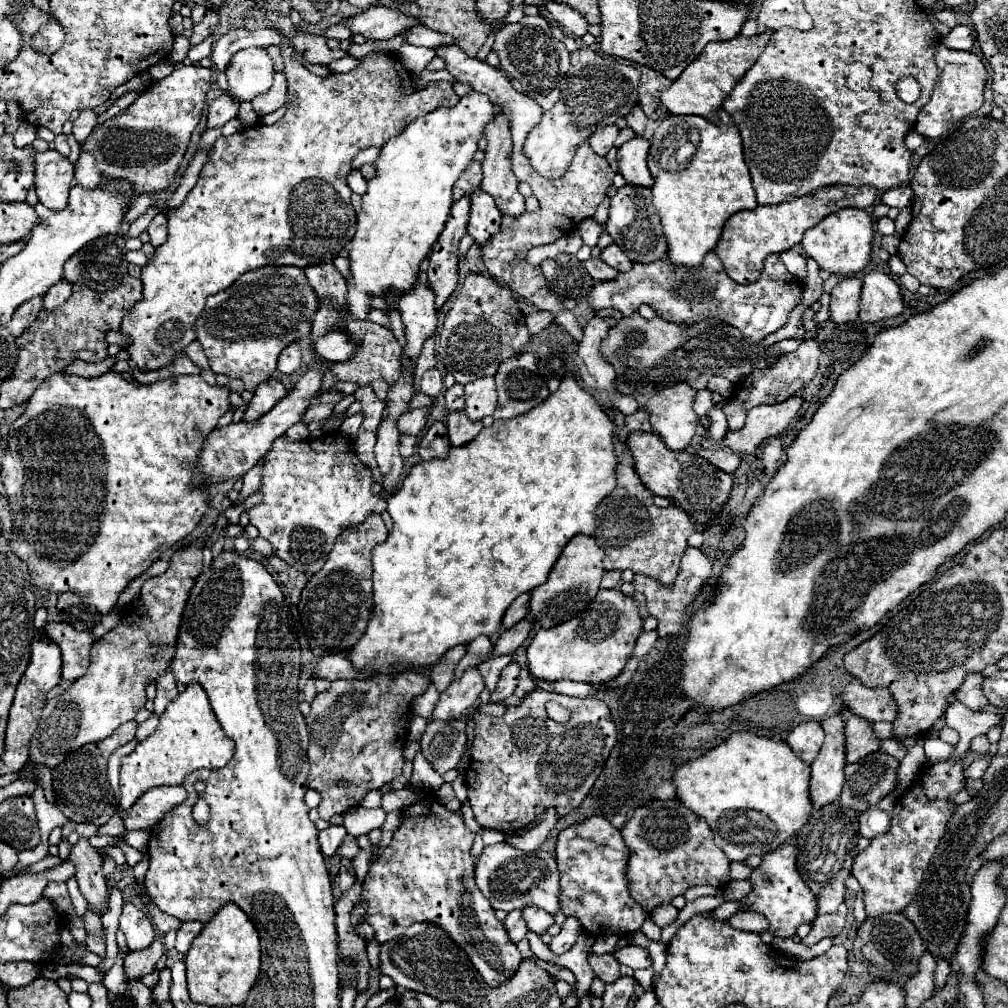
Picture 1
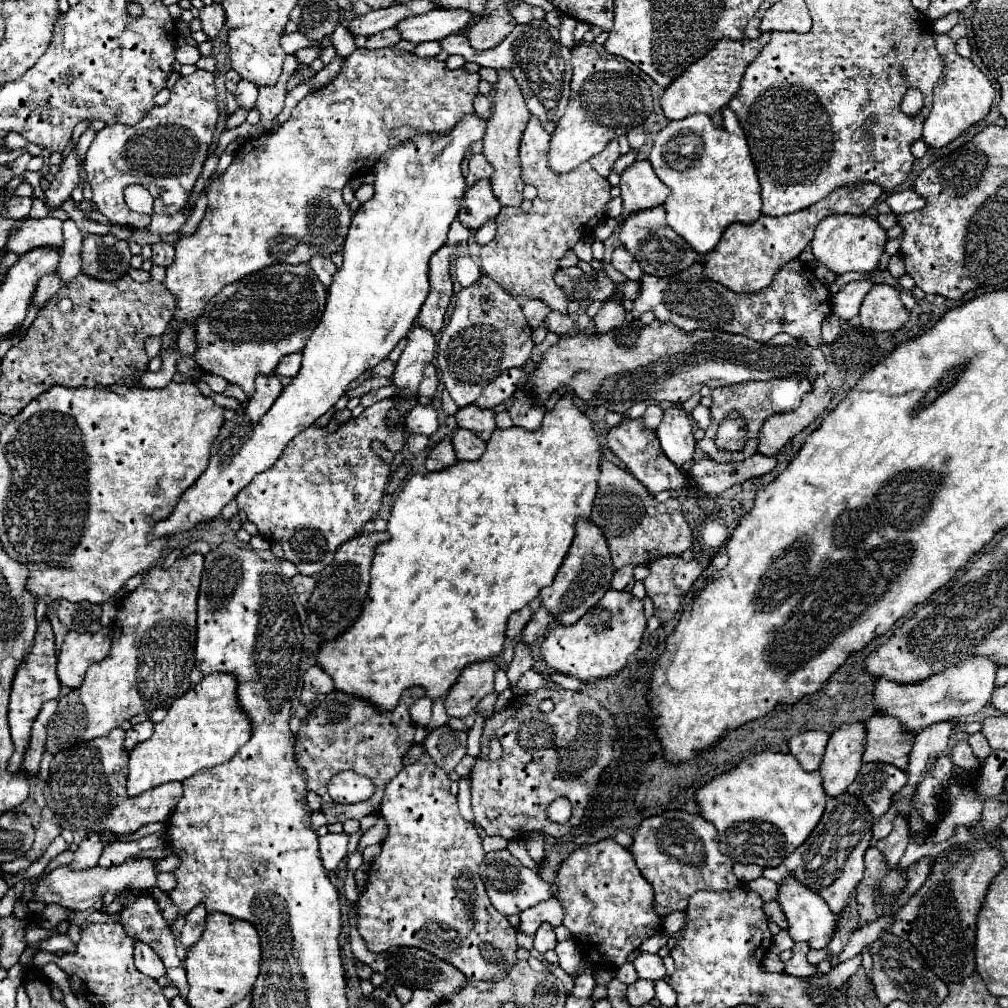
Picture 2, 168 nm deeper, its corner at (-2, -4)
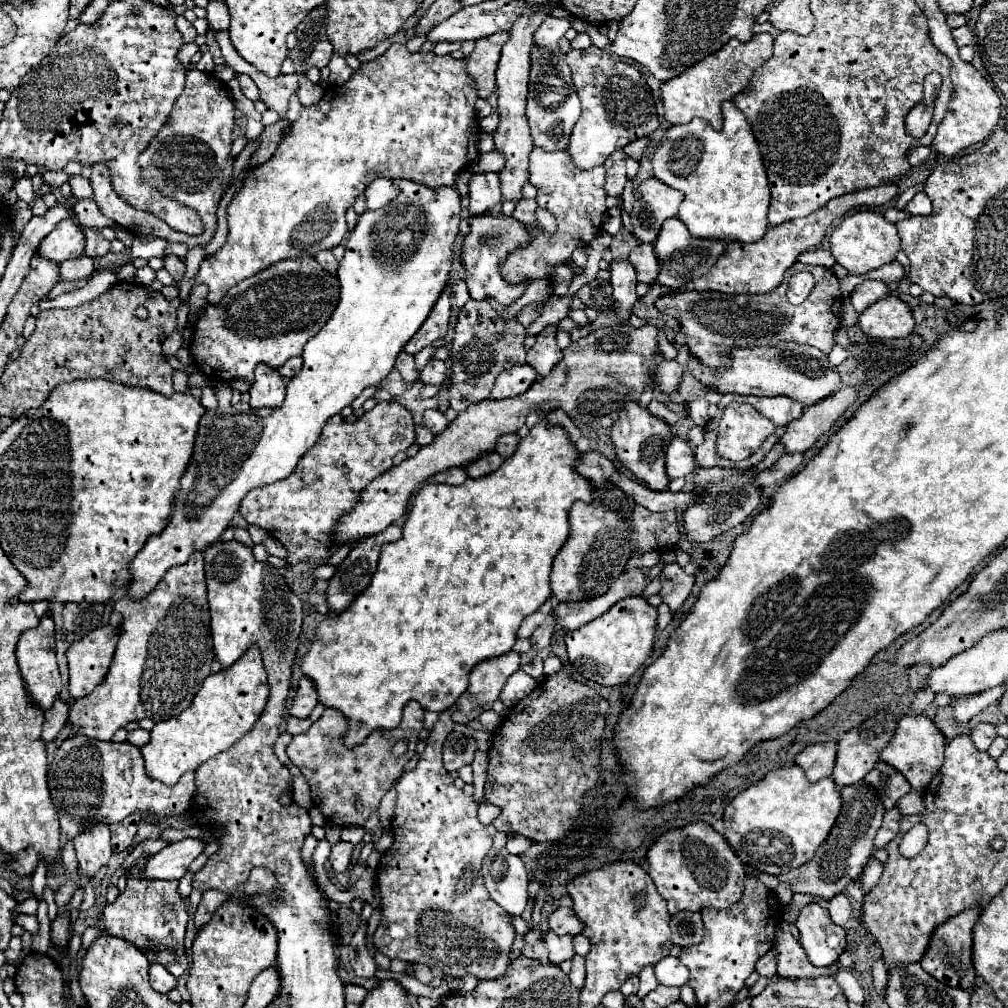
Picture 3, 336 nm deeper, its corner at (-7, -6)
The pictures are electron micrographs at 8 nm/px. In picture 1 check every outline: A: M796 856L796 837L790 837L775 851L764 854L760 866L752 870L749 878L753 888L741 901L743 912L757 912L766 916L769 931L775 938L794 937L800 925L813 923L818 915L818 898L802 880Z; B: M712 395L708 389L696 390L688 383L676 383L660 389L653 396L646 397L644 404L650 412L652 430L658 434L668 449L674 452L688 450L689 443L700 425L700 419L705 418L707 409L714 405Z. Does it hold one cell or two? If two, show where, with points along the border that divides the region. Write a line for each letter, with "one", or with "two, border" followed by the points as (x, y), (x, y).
A: one
B: two, border (697, 390), (693, 398), (692, 408), (700, 418)

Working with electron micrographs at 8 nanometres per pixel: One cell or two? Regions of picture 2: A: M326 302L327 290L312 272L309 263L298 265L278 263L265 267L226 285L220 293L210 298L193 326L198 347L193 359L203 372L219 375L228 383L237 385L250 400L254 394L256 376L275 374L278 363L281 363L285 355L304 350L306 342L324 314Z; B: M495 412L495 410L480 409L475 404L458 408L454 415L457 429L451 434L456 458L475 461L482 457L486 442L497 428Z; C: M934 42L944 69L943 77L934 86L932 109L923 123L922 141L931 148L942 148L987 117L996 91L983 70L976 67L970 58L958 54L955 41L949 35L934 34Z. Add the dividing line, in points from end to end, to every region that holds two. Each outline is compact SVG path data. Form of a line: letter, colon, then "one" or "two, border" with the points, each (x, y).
A: one
B: two, border (457, 427), (471, 430), (485, 442)
C: one

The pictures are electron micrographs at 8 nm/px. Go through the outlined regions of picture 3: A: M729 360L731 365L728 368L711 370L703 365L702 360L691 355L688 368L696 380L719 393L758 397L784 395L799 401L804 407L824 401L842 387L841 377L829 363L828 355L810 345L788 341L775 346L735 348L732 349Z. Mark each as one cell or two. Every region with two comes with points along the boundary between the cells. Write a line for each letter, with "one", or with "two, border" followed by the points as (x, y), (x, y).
A: one

